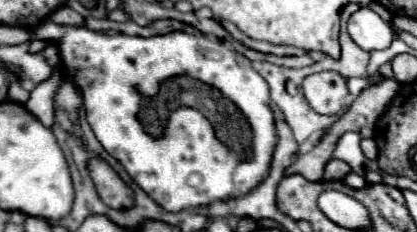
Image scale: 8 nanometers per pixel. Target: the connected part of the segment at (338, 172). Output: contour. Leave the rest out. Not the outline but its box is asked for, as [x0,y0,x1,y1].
[323,159,351,181]

